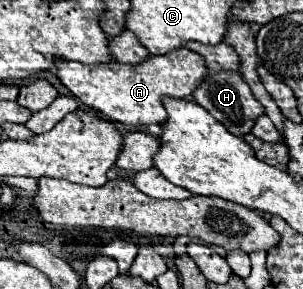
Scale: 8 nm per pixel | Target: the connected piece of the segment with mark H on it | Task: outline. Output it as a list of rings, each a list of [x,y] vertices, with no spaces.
[[[215,73],[205,79],[205,85],[193,93],[195,103],[199,103],[203,109],[207,109],[219,123],[225,125],[225,129],[237,137],[245,137],[251,133],[257,117],[265,113],[263,105],[253,97],[249,85],[243,81],[239,73]]]

